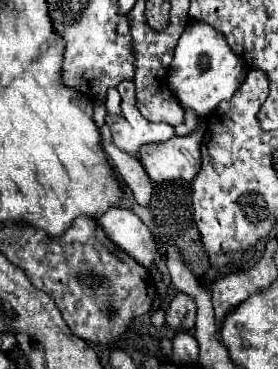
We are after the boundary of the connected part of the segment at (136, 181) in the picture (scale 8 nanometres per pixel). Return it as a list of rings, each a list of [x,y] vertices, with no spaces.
[[[106,125],[100,129],[100,135],[102,135],[102,147],[104,147],[106,155],[110,157],[110,161],[114,163],[118,175],[132,189],[136,201],[146,207],[150,201],[150,195],[152,195],[152,181],[150,181],[148,173],[144,171],[142,163],[138,159],[134,159],[132,155],[126,155],[124,151],[120,151],[118,147],[112,145],[110,131]]]

